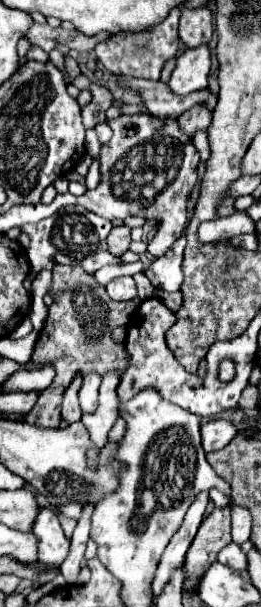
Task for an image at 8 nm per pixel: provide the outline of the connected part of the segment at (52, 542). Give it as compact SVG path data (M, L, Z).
M42 508L38 518L36 518L36 524L34 524L32 532L40 540L38 560L42 564L60 566L66 560L66 554L70 552L68 550L70 548L70 538L64 536L56 512L50 510L50 508Z

